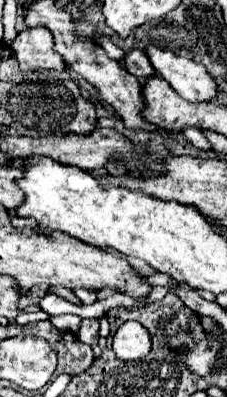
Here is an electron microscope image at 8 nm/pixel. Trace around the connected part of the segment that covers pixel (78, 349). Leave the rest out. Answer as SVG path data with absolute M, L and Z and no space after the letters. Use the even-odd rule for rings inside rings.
M58 331L58 367L56 375L70 373L78 375L86 371L94 361L94 353L88 345L80 343L72 333Z

